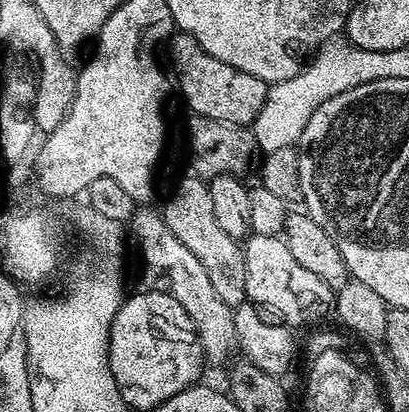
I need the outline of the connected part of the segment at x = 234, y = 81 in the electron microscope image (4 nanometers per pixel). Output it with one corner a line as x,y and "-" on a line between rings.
174,32
167,42
168,49
173,69
177,72
177,85
194,114
221,120
223,123
252,126
269,94
267,82
215,59
203,51
194,37
186,33

